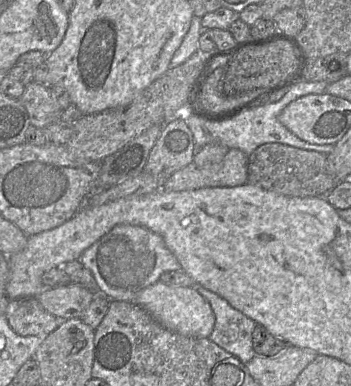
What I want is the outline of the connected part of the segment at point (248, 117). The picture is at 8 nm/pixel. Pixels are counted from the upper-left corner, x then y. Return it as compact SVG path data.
M303 80L287 89L285 94L277 102L266 103L259 106L250 106L241 110L236 115L221 121L209 121L198 117L189 112L188 105L178 116L181 116L192 130L196 144L196 152L198 148L201 148L207 144L219 143L226 146L228 149L239 149L249 156L261 144L282 143L299 149L316 151L329 155L334 150L335 146L333 144L311 144L301 140L285 126L283 126L278 119L278 116L282 110L292 101L309 94L323 94L325 93L327 86L328 83L324 81L308 82Z

